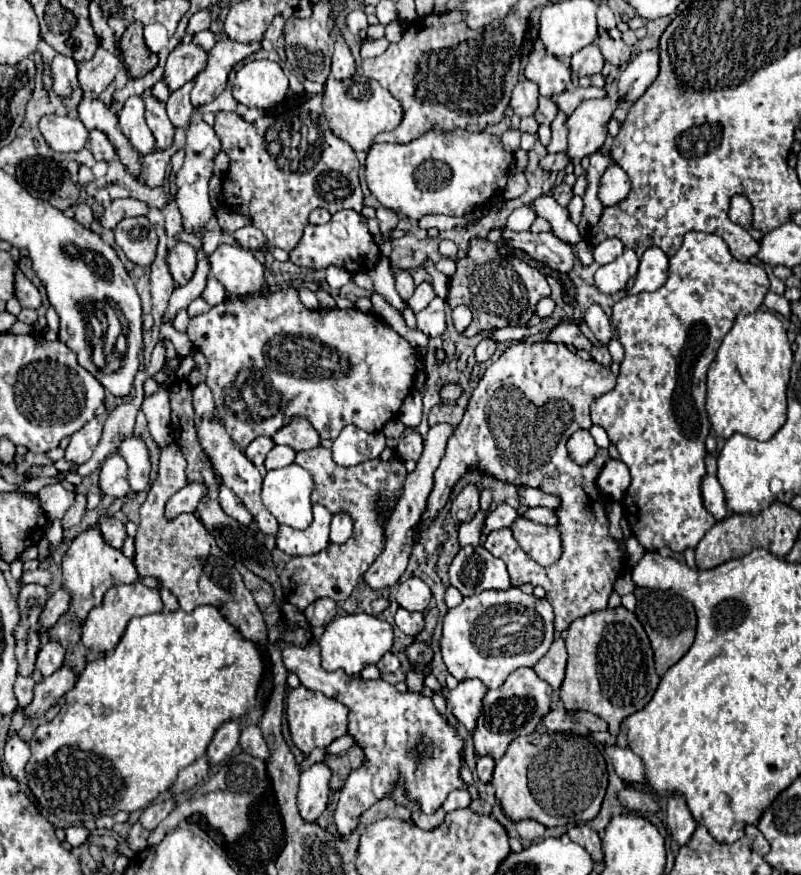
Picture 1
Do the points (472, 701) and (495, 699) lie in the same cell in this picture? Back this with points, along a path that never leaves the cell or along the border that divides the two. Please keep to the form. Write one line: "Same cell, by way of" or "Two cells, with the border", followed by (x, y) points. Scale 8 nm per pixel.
Two cells, with the border (473, 733), (476, 727), (478, 716), (482, 711), (482, 700), (484, 699), (484, 696), (486, 695), (486, 692), (489, 689)

